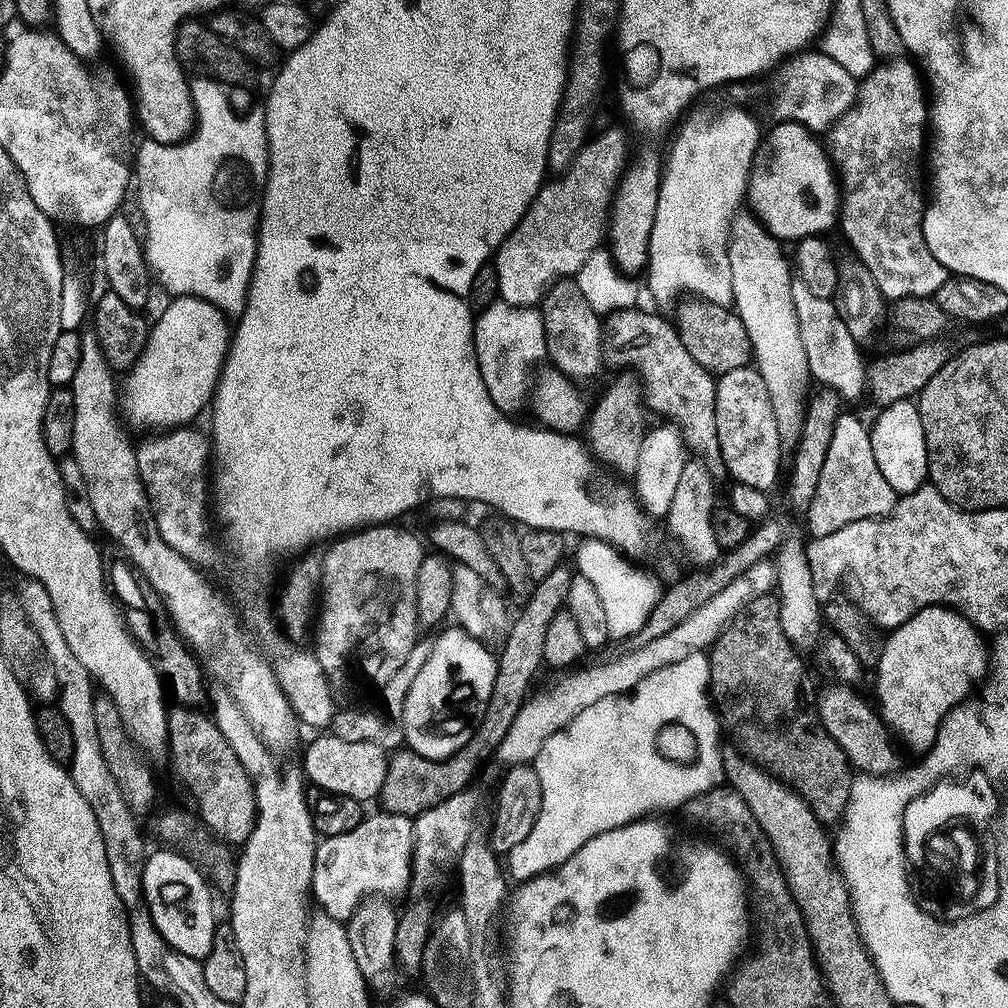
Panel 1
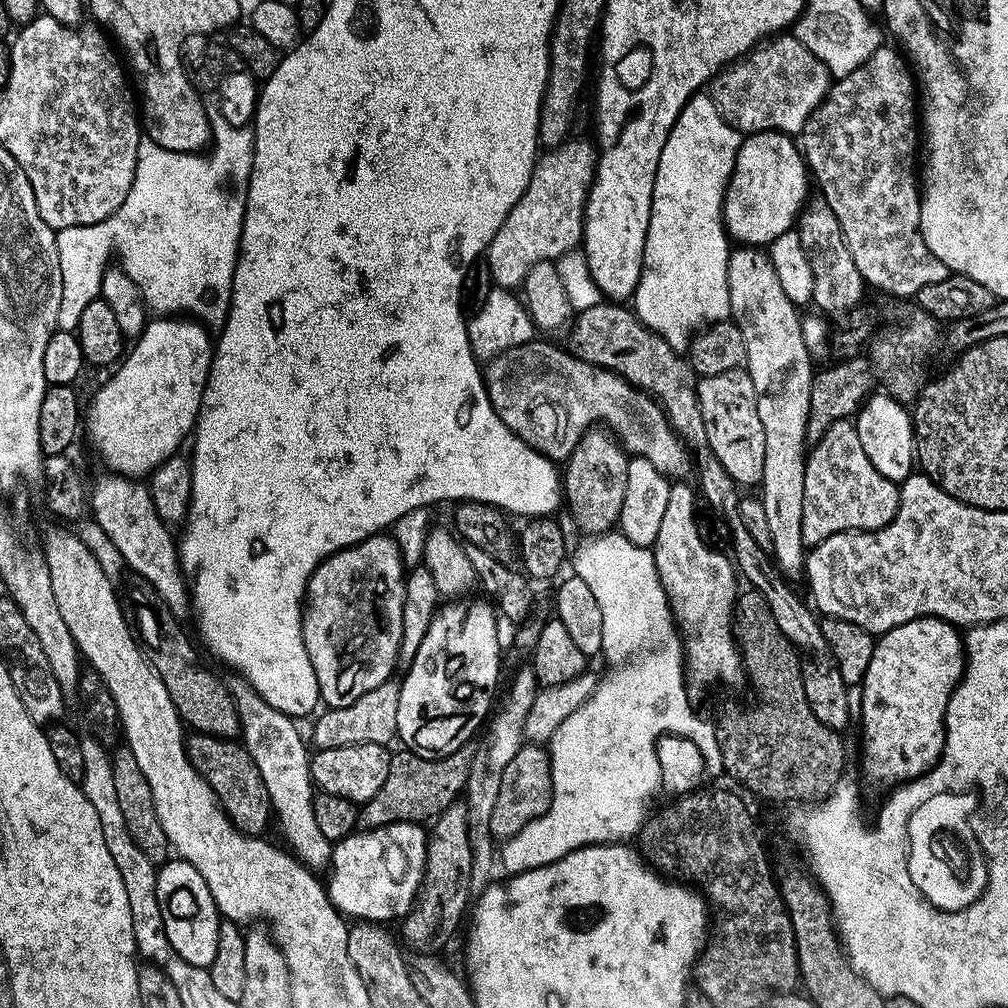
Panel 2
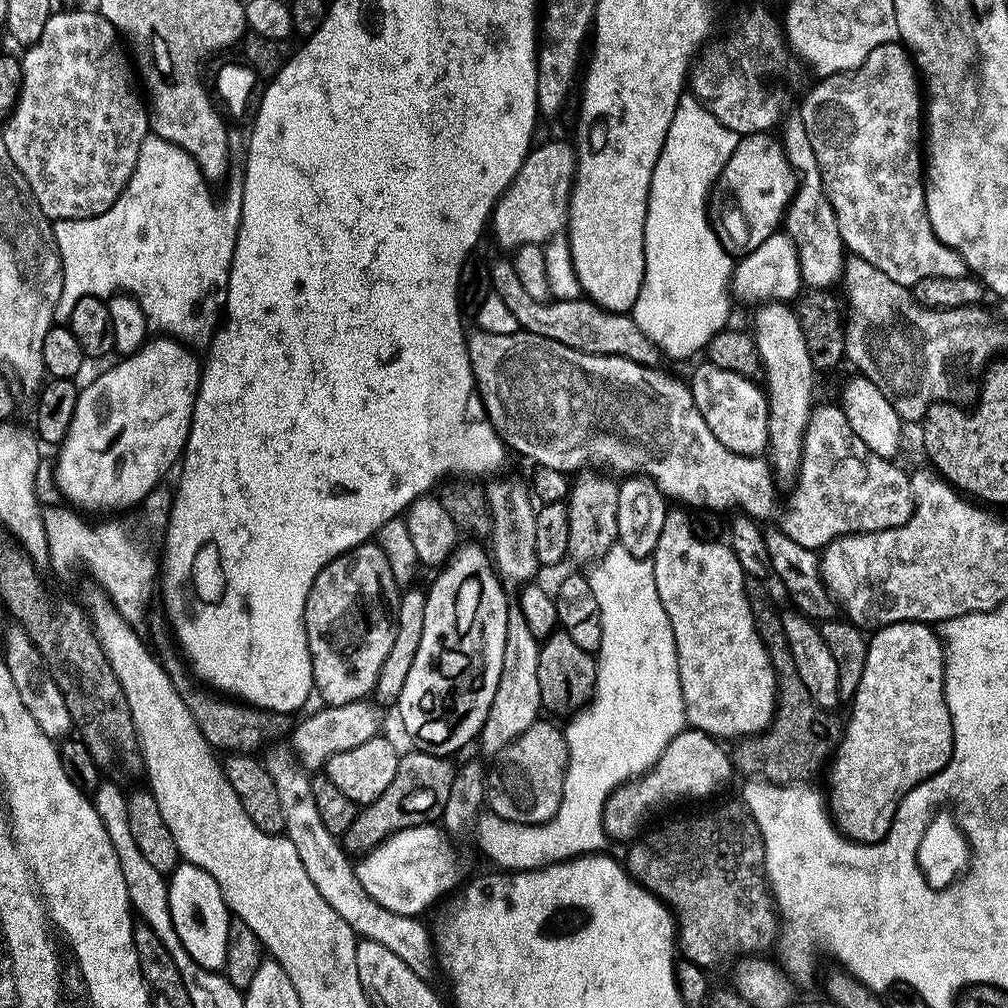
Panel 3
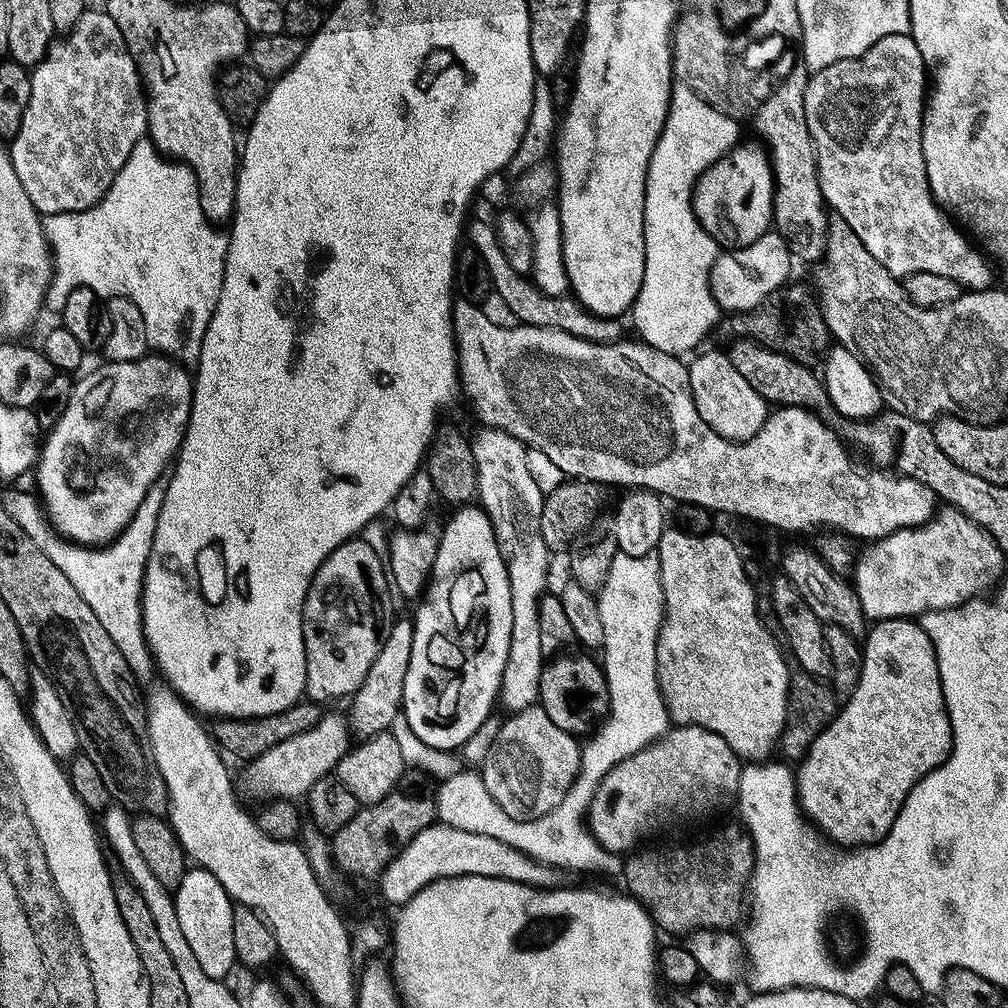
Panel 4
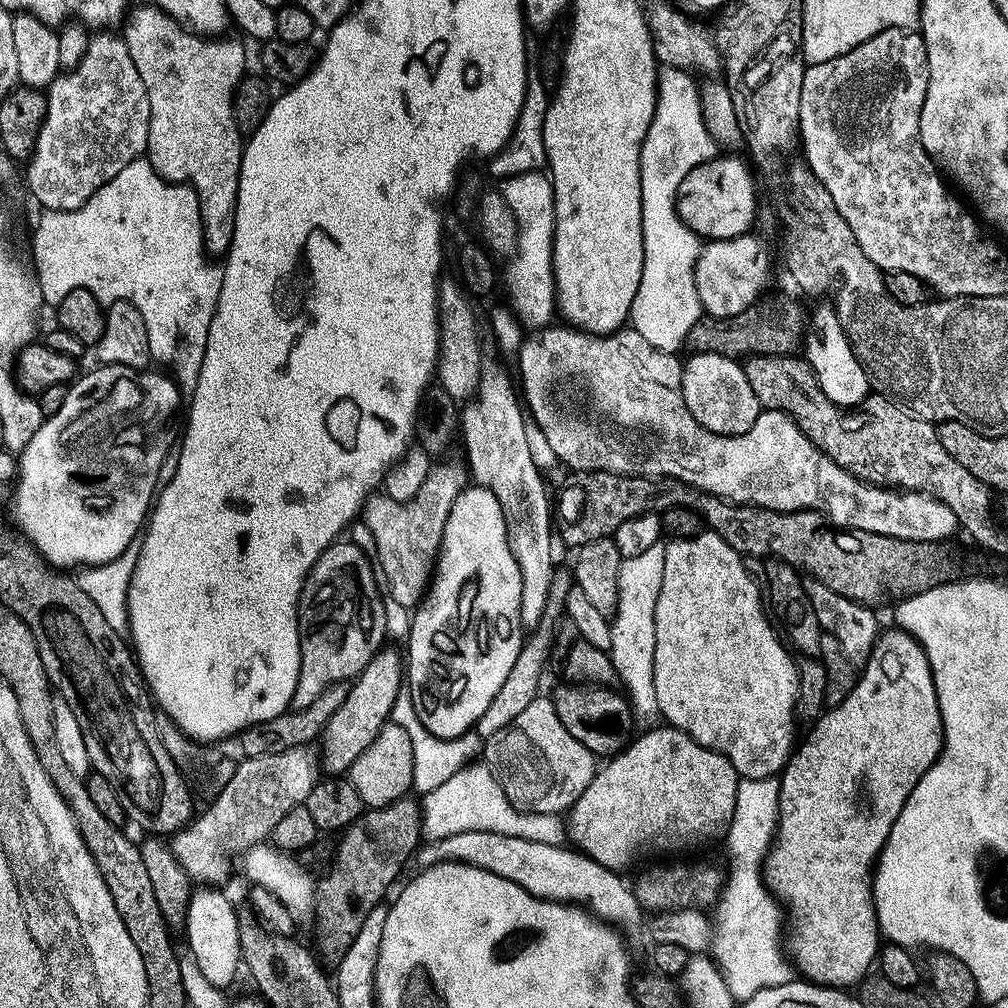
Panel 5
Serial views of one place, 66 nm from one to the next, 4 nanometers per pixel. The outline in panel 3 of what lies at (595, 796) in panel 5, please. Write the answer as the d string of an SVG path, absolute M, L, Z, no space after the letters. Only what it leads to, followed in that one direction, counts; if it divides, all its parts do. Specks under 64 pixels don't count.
M685 730L678 733L648 772L612 791L604 807L605 832L613 841L631 841L641 831L640 823L647 818L648 812L655 808L676 804L679 800L700 800L703 796L714 795L734 776L733 757L724 753L723 746L719 739L709 736L707 732Z

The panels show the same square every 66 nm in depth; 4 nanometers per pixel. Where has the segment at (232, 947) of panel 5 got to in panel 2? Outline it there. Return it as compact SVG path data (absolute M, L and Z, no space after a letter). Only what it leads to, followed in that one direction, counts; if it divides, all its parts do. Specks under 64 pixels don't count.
M172 858L159 865L156 873L156 889L169 946L186 962L211 969L220 945L222 917L206 882L202 882L202 874L198 874L198 870L190 866L190 862Z

